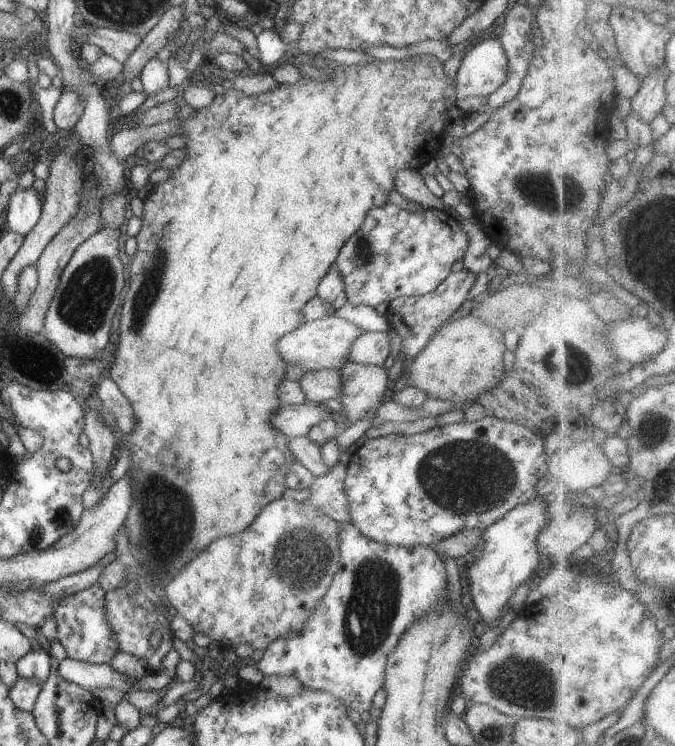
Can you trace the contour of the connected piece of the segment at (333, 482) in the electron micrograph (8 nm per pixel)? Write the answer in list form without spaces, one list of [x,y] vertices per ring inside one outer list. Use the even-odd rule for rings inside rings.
[[[336,464],[328,474],[314,477],[309,491],[309,497],[304,502],[310,502],[316,510],[324,512],[334,522],[350,523],[350,508],[348,498],[344,494],[344,478],[347,464]]]

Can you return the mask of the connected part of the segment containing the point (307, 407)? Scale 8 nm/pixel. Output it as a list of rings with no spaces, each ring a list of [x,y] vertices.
[[[310,401],[302,405],[281,405],[278,410],[270,412],[270,424],[288,439],[307,436],[312,426],[332,414],[330,411],[326,404]]]

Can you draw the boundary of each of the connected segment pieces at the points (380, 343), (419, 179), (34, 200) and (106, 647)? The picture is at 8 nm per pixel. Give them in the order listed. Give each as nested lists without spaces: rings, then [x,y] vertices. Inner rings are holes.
[[[365,332],[350,346],[346,364],[384,366],[390,354],[390,338],[387,332]]]
[[[402,170],[394,178],[395,190],[406,200],[420,204],[422,209],[443,210],[441,198],[437,198],[426,187],[423,172],[415,170]]]
[[[18,187],[16,192],[10,196],[8,210],[6,210],[6,224],[10,231],[26,236],[36,226],[42,213],[42,200],[38,200],[38,198],[40,196],[38,196],[38,192],[34,188],[23,190]]]
[[[100,582],[92,584],[86,590],[80,590],[62,598],[60,606],[55,609],[53,617],[56,620],[58,642],[66,649],[68,659],[97,665],[110,662],[118,650],[116,636],[112,634],[106,618],[106,593]]]

